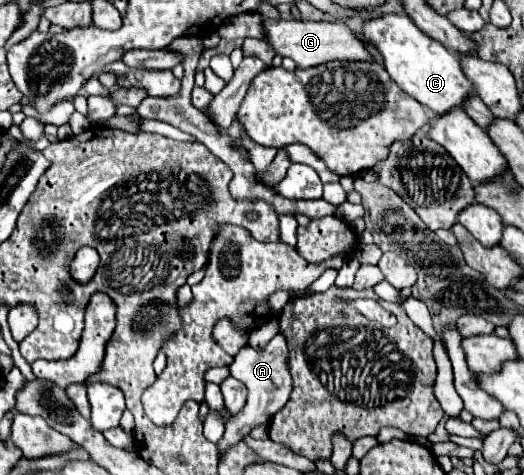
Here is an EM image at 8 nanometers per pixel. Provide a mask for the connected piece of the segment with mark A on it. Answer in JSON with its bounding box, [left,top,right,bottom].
[218,334,292,453]

